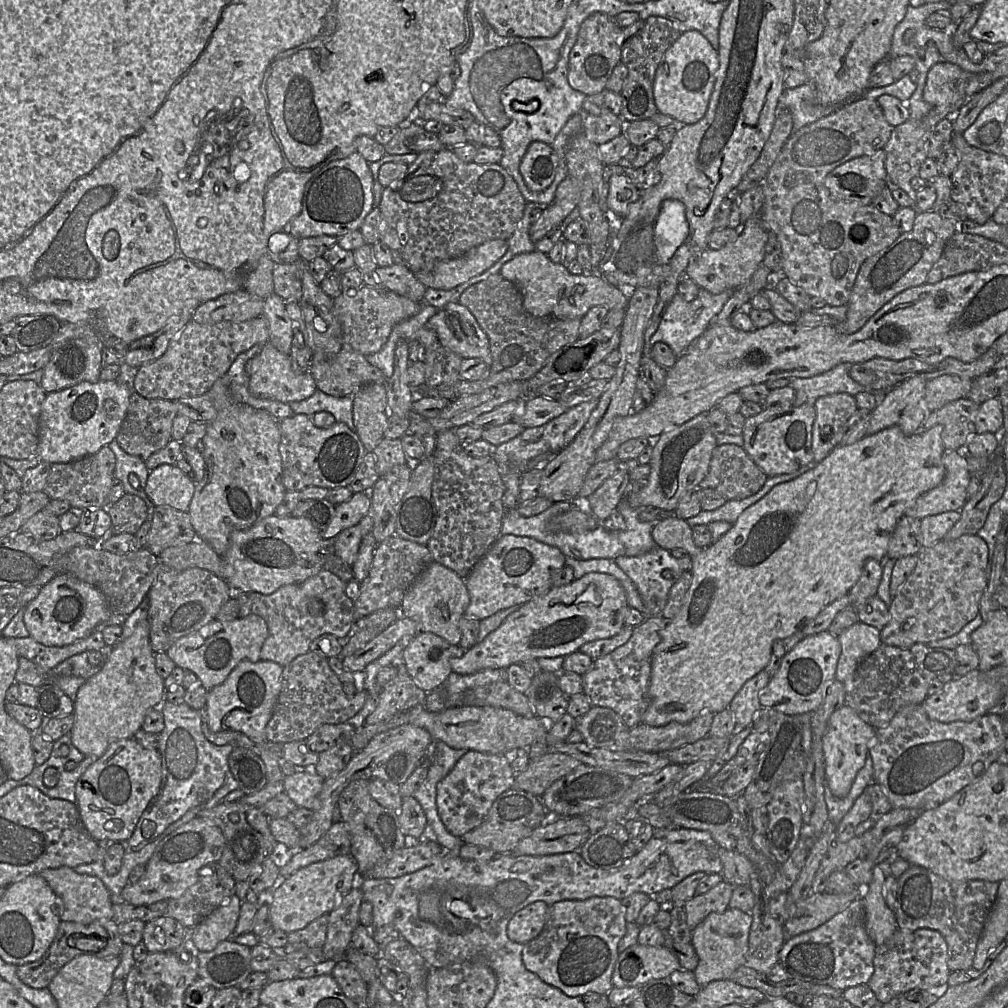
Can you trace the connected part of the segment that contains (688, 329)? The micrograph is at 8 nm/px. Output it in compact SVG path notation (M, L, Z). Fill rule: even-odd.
M700 289L697 297L691 302L684 301L676 293L669 304L666 306L657 330L650 338L653 346L657 342L667 344L676 357L680 356L691 343L696 340L710 325L710 321L723 308L724 304L731 298L735 290L729 289L718 294L712 294L704 289Z

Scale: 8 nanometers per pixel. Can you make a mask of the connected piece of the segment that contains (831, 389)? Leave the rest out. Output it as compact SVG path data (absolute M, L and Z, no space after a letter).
M841 363L809 378L788 378L788 385L795 391L792 405L799 407L804 403L835 393L848 393L854 397L860 392L868 391L850 377L850 365L852 364Z

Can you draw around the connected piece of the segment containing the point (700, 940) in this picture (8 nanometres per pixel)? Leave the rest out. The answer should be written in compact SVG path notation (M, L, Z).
M728 907L722 913L710 913L696 926L693 930L691 944L699 960L693 972L701 988L711 981L729 979L735 969L745 965L752 922L753 918L750 913Z

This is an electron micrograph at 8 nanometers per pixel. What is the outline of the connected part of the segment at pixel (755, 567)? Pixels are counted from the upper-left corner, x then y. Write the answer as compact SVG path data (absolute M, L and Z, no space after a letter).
M942 425L928 430L919 430L913 435L905 435L898 426L883 429L866 435L857 442L836 446L813 468L787 482L775 485L759 501L746 508L737 518L730 530L707 548L697 547L693 541L692 528L686 520L674 514L666 514L655 523L652 537L660 548L672 551L684 549L692 559L692 583L685 595L684 603L677 615L661 631L661 641L654 648L651 660L651 677L648 690L649 706L642 716L641 723L649 726L664 726L669 722L687 723L702 712L718 713L729 707L730 702L744 683L762 671L768 664L775 641L787 638L800 631L814 619L826 606L836 599L848 595L850 589L860 578L863 566L868 559L883 561L887 558L889 541L895 527L905 510L922 494L937 487L944 479L946 470L942 461L945 448L942 442Z

